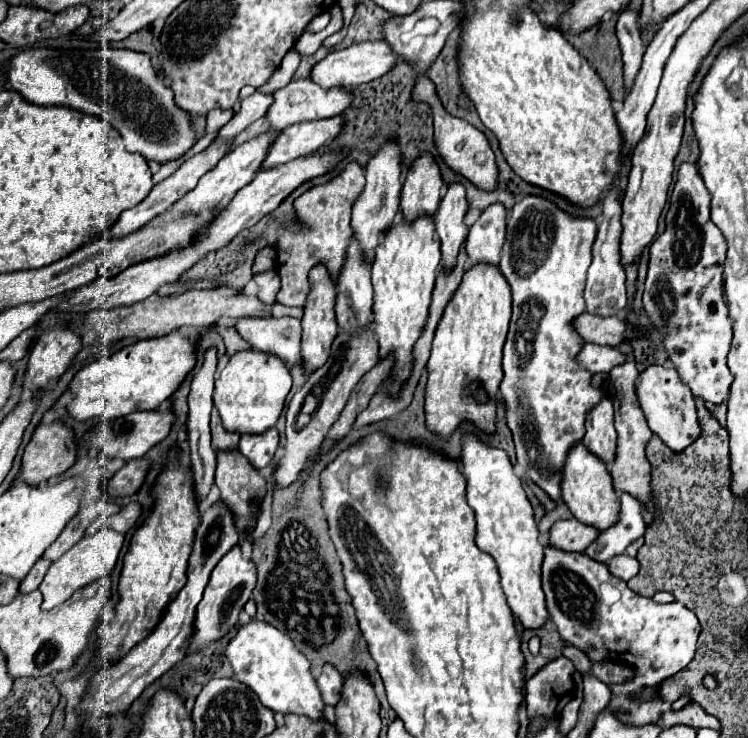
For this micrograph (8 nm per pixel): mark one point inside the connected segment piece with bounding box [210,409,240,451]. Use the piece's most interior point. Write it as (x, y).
(223, 440)

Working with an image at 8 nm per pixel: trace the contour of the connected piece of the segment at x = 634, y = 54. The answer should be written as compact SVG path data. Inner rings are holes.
M634 11L620 13L618 25L616 25L620 49L622 49L622 61L624 61L624 87L630 91L634 85L634 75L638 75L638 67L642 63L642 39L638 31L638 19Z

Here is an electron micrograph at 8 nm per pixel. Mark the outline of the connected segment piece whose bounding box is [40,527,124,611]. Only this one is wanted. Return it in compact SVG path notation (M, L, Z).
M102 527L96 535L82 537L72 549L68 549L58 561L54 561L50 565L44 581L40 583L40 593L44 597L42 609L50 611L50 609L66 603L74 595L74 591L90 585L92 581L102 579L104 575L110 575L112 569L116 567L122 543L124 543L124 535L116 533L112 527Z

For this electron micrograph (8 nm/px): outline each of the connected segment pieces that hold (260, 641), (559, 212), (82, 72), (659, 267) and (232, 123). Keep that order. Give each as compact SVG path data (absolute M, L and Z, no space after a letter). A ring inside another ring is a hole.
M252 619L238 627L236 635L228 641L226 657L234 669L234 677L248 685L262 701L262 705L280 713L296 713L318 719L324 711L324 703L316 681L310 673L308 659L278 631L266 621Z
M526 195L522 201L518 201L514 207L512 207L512 213L510 213L510 219L508 219L508 231L506 231L506 243L502 247L502 259L500 259L500 271L502 275L506 277L506 281L510 283L512 287L512 321L510 321L510 331L508 331L508 339L506 339L506 345L504 345L504 359L502 359L502 367L504 367L504 379L502 379L502 385L500 385L500 397L506 401L506 421L508 421L508 427L514 435L514 443L516 443L516 455L518 455L518 465L524 467L526 475L538 485L542 487L552 499L556 501L562 501L562 495L560 495L560 479L562 479L562 465L564 465L564 459L566 459L566 451L578 443L582 437L584 437L584 415L586 411L598 403L598 399L604 395L602 391L594 389L590 385L590 377L592 373L586 371L585 368L580 367L576 360L576 355L580 351L583 340L576 333L572 327L572 321L584 313L584 299L582 299L582 291L584 291L584 285L586 285L586 271L592 263L592 243L596 239L596 221L590 219L590 217L572 217L570 213L566 213L564 209L560 209L552 199L546 199L542 195ZM522 257L544 257L544 261L534 269L534 273L530 275L522 275Z
M32 47L24 49L12 59L4 63L8 83L16 89L26 101L36 105L66 105L84 113L92 113L102 117L106 123L114 125L122 137L122 145L130 153L140 153L148 161L166 163L182 157L194 143L194 131L190 129L190 117L176 107L174 93L168 91L158 79L156 71L150 65L150 57L146 53L130 51L130 49L54 49L54 47Z
M682 163L676 173L676 183L670 195L670 207L666 213L664 233L650 245L650 263L644 289L644 311L652 325L664 337L664 349L674 363L680 381L690 387L690 391L704 401L722 403L728 399L732 385L732 373L726 365L726 355L732 339L732 323L728 319L728 309L724 303L722 269L726 257L726 241L718 227L710 221L710 195L698 173L696 163Z
M258 91L254 95L250 95L250 97L246 97L242 101L240 111L218 131L214 141L218 141L218 139L234 139L236 135L240 135L250 123L264 117L270 103L272 103L272 95L262 95Z

